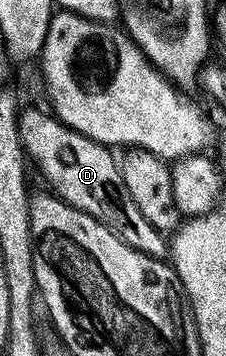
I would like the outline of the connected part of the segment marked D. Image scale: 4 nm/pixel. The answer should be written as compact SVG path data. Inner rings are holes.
M27 106L19 113L19 133L24 152L37 163L42 175L50 183L52 192L65 203L95 217L120 234L125 243L157 259L169 253L166 236L143 217L125 185L120 164L106 145L71 129L50 112Z

